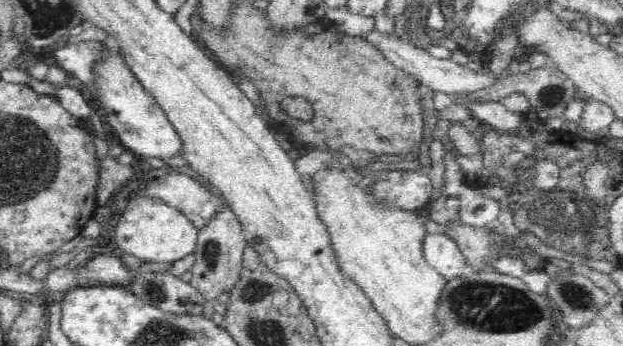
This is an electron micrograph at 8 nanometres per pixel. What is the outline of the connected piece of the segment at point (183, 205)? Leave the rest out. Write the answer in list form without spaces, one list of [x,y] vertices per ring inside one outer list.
[[[165,173],[155,185],[143,187],[143,194],[159,196],[165,202],[179,208],[197,229],[207,225],[222,208],[219,195],[204,188],[198,181],[182,173]]]

